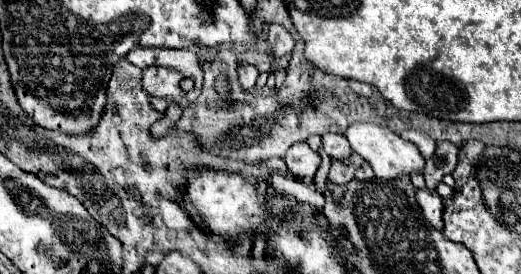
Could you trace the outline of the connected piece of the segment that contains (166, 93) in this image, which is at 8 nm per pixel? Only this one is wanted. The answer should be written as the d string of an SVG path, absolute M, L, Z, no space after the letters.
M145 69L141 83L147 95L173 99L185 95L179 87L181 79L183 79L181 73L175 69Z

